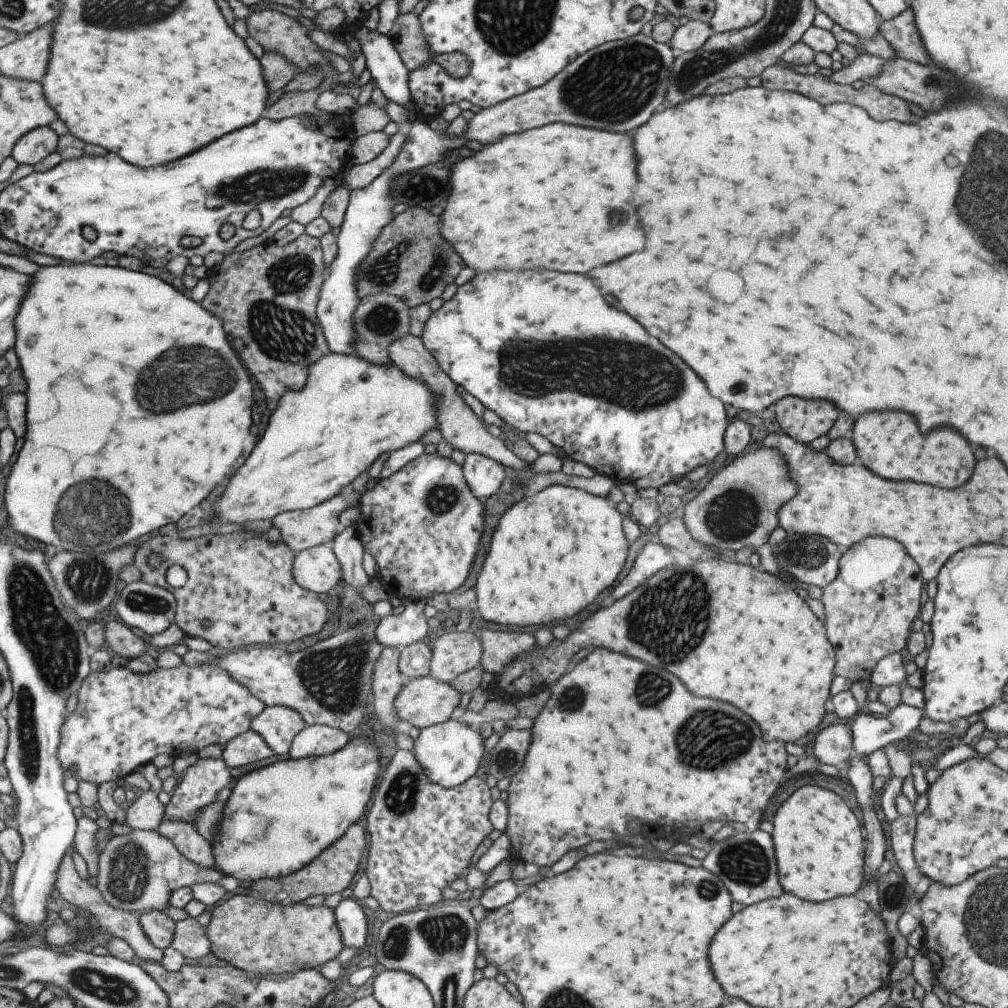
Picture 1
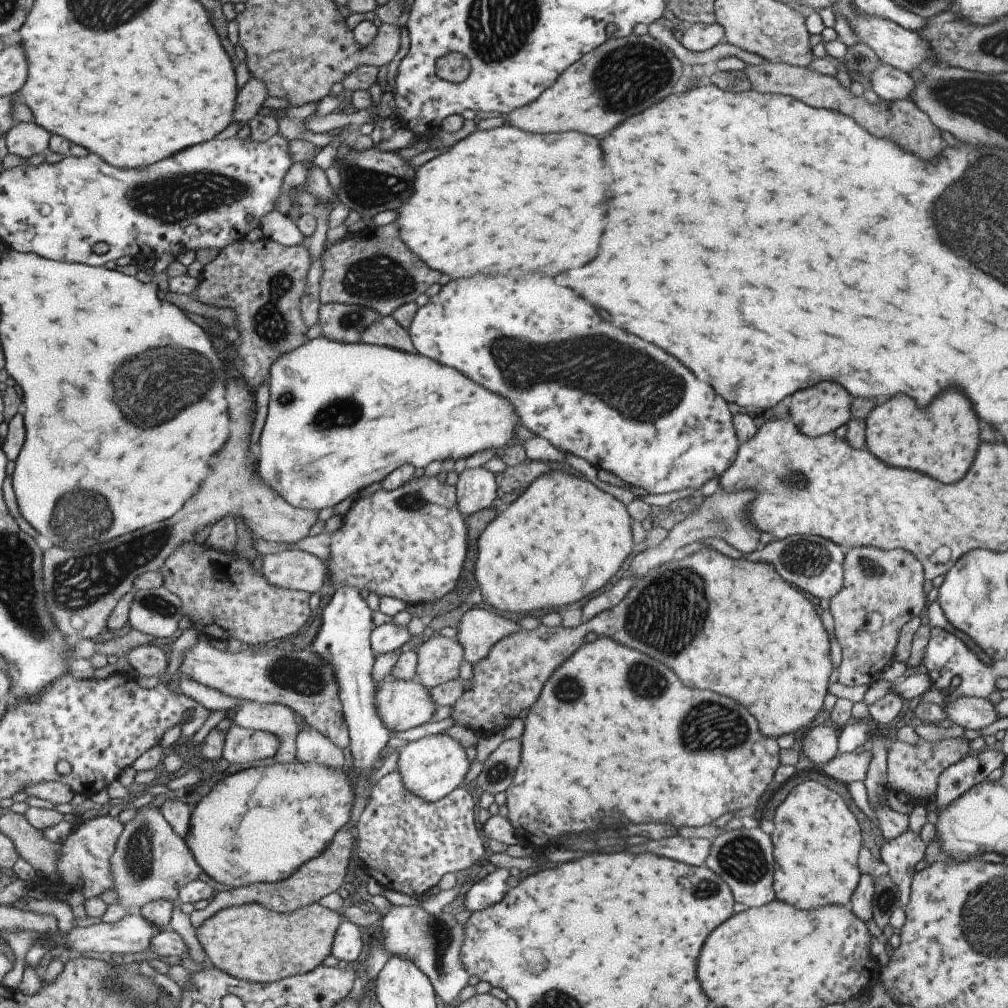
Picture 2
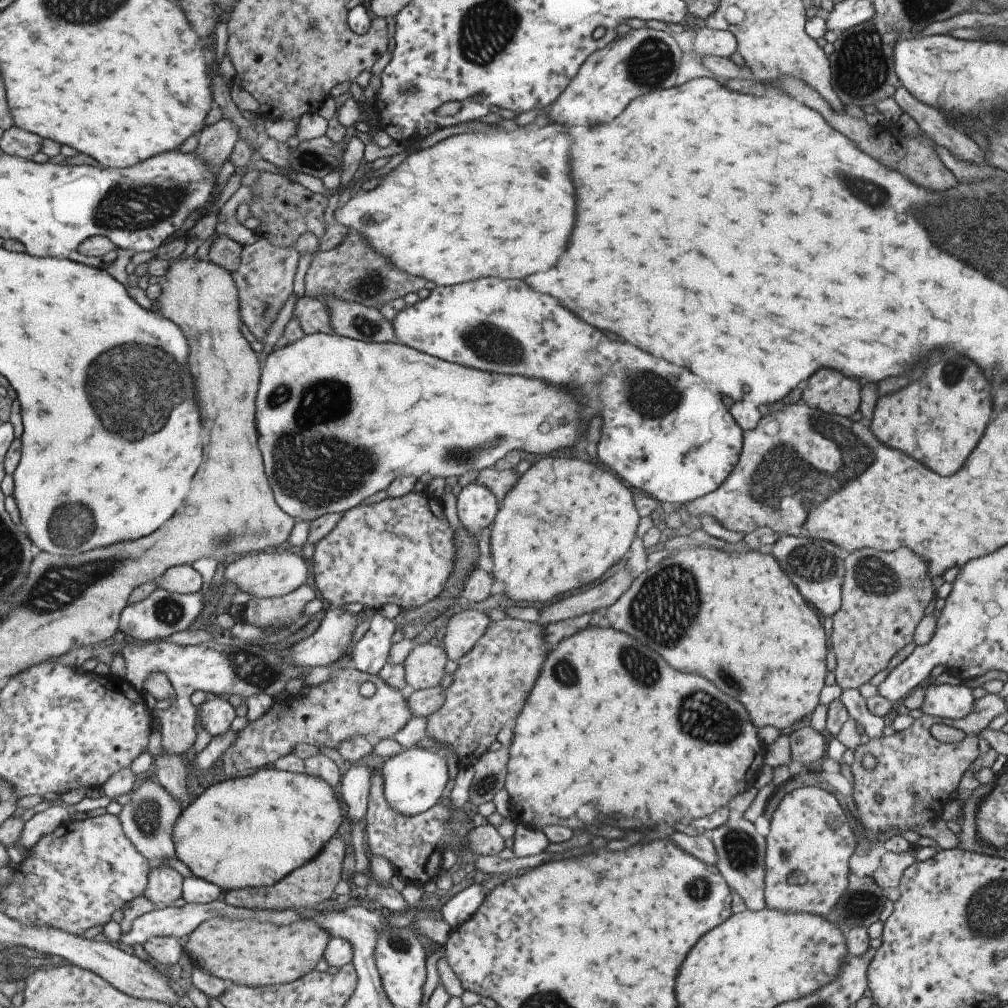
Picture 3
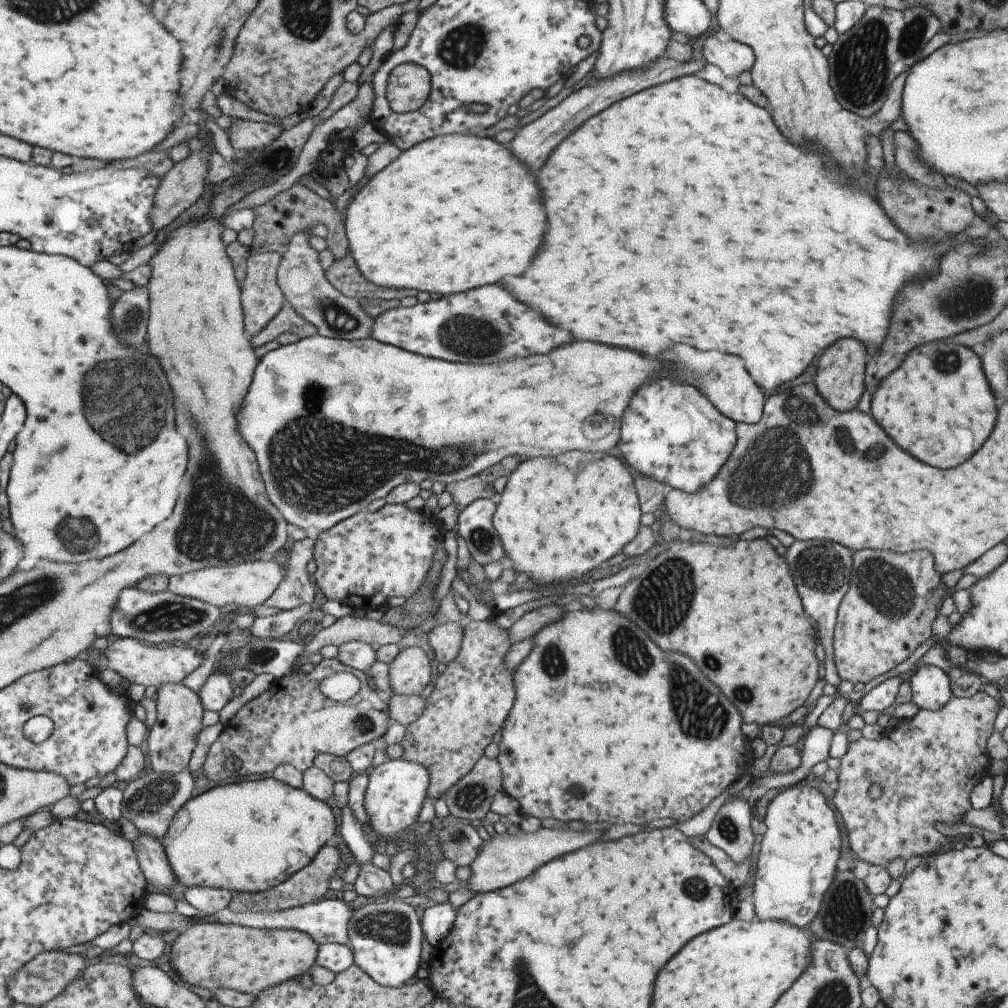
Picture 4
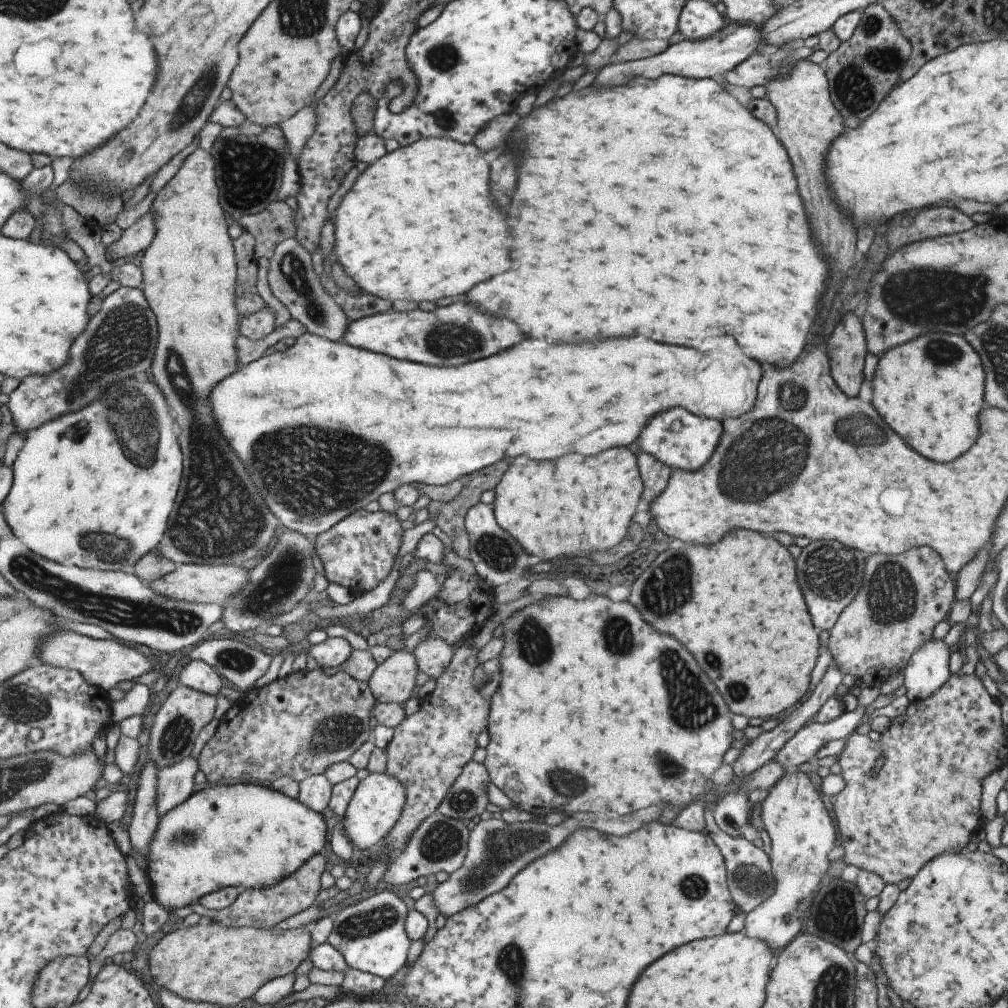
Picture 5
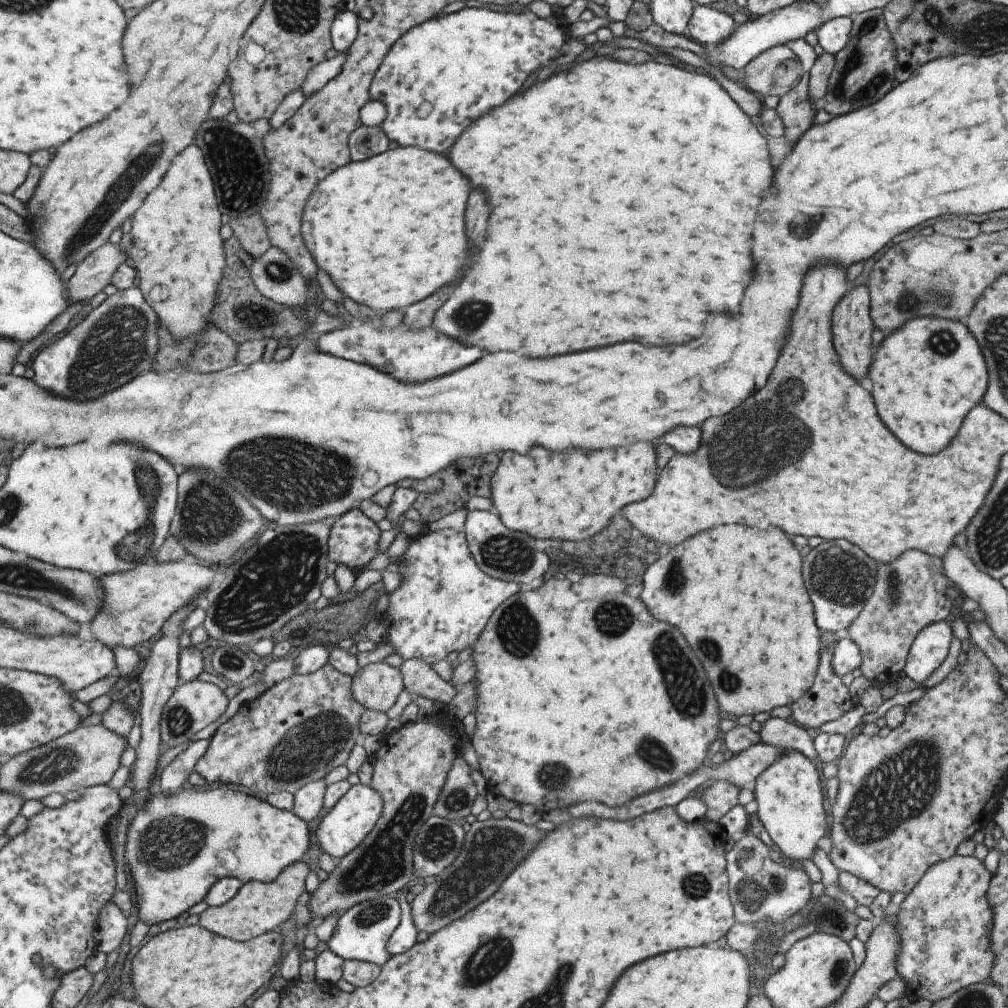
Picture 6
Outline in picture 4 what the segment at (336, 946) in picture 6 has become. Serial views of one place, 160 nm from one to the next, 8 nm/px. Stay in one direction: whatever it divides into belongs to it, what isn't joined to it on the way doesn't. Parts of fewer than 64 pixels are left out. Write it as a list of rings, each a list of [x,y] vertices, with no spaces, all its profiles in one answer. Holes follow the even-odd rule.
[[[387,898],[369,901],[369,903],[351,913],[349,920],[346,922],[346,927],[347,946],[352,952],[353,965],[366,972],[371,980],[384,987],[397,987],[415,976],[415,971],[419,966],[420,942],[424,936],[420,929],[420,921],[415,915],[415,910],[409,904]]]

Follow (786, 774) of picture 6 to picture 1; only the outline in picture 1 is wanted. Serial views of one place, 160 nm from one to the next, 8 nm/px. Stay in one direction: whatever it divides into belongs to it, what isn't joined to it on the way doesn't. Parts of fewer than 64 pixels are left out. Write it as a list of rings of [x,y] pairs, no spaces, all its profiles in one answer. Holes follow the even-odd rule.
[[[815,785],[797,788],[777,808],[772,821],[772,845],[776,860],[776,873],[782,892],[795,894],[797,898],[823,902],[839,896],[854,894],[864,880],[863,828],[857,823],[853,812],[832,791]]]

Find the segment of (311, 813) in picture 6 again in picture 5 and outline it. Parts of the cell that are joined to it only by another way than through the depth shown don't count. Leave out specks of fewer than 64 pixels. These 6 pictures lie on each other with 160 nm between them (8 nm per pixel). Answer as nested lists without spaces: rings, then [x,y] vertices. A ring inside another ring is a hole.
[[[311,775],[298,782],[296,799],[309,810],[320,813],[325,806],[328,806],[331,791],[332,784],[325,775]]]

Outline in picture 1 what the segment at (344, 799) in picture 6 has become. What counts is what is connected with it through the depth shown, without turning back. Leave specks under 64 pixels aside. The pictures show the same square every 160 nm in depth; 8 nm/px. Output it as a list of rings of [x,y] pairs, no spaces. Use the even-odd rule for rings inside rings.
[[[447,719],[445,722],[422,728],[413,741],[410,753],[420,764],[422,774],[427,780],[444,789],[459,786],[465,779],[473,777],[479,760],[483,756],[483,741],[477,731],[457,720]]]

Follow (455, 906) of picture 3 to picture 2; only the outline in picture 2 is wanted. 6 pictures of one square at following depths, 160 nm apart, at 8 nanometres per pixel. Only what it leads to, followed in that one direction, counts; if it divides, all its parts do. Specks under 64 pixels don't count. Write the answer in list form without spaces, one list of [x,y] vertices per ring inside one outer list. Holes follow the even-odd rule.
[[[495,868],[493,872],[473,883],[463,896],[464,909],[475,912],[497,904],[507,890],[505,880],[508,876],[507,868]]]

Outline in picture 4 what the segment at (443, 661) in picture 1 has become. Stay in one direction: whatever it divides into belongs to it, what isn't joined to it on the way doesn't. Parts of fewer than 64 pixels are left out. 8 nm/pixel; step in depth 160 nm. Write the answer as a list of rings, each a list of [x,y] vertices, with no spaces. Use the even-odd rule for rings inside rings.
[[[426,648],[399,649],[389,662],[388,683],[395,695],[419,695],[429,682],[431,655]]]

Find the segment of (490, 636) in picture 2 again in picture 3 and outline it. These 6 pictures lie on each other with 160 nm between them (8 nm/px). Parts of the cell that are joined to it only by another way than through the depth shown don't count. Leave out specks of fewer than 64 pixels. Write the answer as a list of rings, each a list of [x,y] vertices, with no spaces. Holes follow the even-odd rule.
[[[464,609],[446,621],[442,649],[449,660],[457,660],[480,638],[490,620],[482,611]]]

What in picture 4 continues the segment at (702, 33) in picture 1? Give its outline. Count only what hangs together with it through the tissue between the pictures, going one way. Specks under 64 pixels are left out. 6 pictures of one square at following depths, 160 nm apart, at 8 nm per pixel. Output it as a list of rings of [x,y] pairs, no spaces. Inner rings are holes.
[[[707,33],[700,38],[701,52],[705,62],[717,66],[723,76],[737,76],[741,72],[749,72],[753,66],[754,54],[752,48],[731,40],[719,42]]]

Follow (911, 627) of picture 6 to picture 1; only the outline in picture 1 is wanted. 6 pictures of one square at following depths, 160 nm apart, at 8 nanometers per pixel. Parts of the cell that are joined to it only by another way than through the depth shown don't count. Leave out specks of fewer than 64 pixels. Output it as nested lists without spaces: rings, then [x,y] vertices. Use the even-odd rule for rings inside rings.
[[[865,537],[852,544],[847,551],[840,556],[838,560],[838,573],[837,576],[828,584],[823,587],[821,604],[825,613],[825,625],[827,640],[832,644],[834,650],[834,676],[843,676],[852,682],[857,680],[869,680],[873,667],[879,660],[887,655],[898,653],[903,646],[906,645],[908,634],[912,626],[913,620],[919,615],[919,600],[921,600],[921,586],[923,586],[922,576],[920,575],[920,568],[918,564],[908,555],[902,544],[897,544],[895,539],[888,539],[887,537]]]

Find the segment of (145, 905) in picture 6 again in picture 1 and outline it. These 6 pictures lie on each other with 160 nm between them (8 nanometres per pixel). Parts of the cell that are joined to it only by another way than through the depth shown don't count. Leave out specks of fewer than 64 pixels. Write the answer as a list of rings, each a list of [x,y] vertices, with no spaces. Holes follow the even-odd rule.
[[[376,733],[372,734],[369,739],[365,740],[364,737],[349,736],[349,740],[338,750],[328,755],[309,757],[306,759],[288,759],[285,761],[276,761],[272,764],[262,768],[248,771],[246,774],[239,776],[235,780],[235,785],[231,789],[227,800],[224,802],[223,809],[221,810],[221,818],[216,824],[215,836],[213,842],[210,842],[210,851],[213,855],[214,868],[225,876],[233,876],[239,881],[257,879],[276,879],[277,877],[284,877],[289,873],[299,870],[302,866],[309,864],[325,847],[335,842],[344,832],[345,829],[354,822],[357,822],[363,812],[366,811],[369,803],[369,795],[375,786],[375,778],[378,772],[379,755],[377,747],[379,741],[377,740]]]

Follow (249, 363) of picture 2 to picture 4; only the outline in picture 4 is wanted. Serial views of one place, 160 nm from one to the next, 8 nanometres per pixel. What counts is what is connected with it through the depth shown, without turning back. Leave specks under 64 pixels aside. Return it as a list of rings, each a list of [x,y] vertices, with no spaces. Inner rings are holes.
[[[253,253],[247,257],[245,278],[241,284],[241,305],[245,335],[256,335],[285,306],[284,296],[276,281],[276,268],[280,261],[277,253]]]

